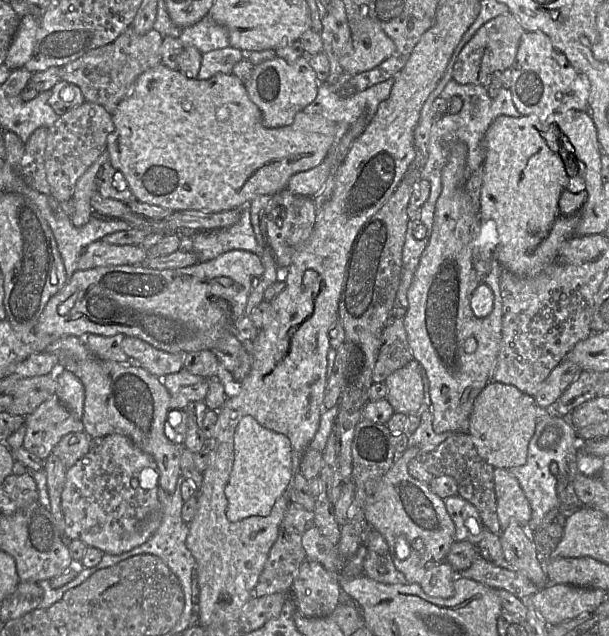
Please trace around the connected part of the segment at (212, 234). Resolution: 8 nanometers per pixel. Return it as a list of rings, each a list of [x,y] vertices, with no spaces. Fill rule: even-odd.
[[[249,204],[240,208],[240,219],[230,227],[217,230],[186,231],[193,240],[193,252],[198,262],[205,262],[230,250],[246,250],[261,257],[259,245],[251,223]]]

